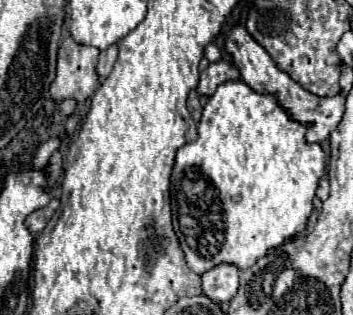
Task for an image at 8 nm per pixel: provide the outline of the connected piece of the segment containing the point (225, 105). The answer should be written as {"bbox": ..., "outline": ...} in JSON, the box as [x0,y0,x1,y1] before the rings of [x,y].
{"bbox":[171,80,325,274],"outline":[[[235,80],[235,82],[225,82],[221,84],[213,96],[209,96],[205,108],[203,108],[203,116],[199,120],[199,136],[195,142],[189,142],[185,146],[181,146],[177,150],[177,160],[175,160],[175,168],[171,174],[171,210],[173,210],[173,230],[177,234],[179,246],[185,254],[187,266],[195,272],[195,274],[205,274],[207,270],[219,266],[219,264],[233,264],[239,270],[247,270],[251,266],[255,266],[255,262],[259,258],[263,258],[271,248],[281,246],[285,240],[293,238],[297,232],[303,232],[307,226],[307,218],[313,210],[313,198],[315,198],[315,190],[317,190],[317,182],[319,178],[325,174],[325,152],[321,150],[319,144],[307,144],[305,142],[305,126],[291,120],[287,116],[287,112],[277,104],[277,100],[273,96],[265,96],[265,94],[257,94],[253,92],[245,82]]]}

